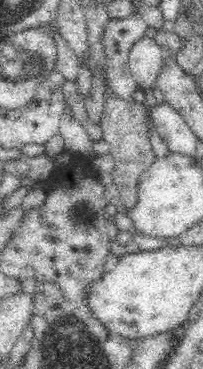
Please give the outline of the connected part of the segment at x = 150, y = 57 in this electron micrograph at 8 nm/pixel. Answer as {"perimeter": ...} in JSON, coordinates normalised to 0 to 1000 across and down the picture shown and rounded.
{"perimeter":[[[744,89],[655,125],[631,176],[675,238],[724,247],[768,233],[803,146],[803,133],[764,117]]]}

